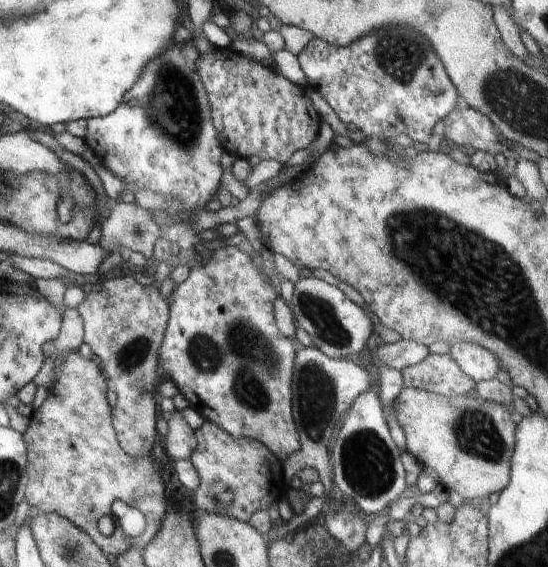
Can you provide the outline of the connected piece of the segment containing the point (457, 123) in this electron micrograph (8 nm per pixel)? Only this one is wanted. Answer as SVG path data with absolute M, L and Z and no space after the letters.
M462 102L451 109L451 113L442 121L445 129L442 139L453 141L456 146L472 147L491 155L501 152L500 134L493 122Z

